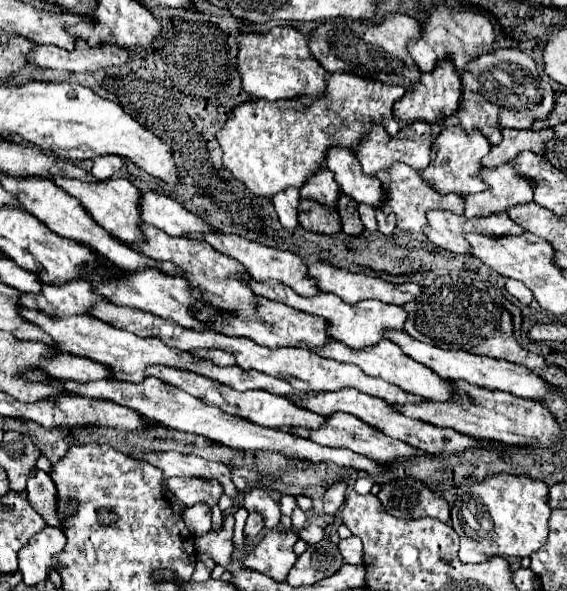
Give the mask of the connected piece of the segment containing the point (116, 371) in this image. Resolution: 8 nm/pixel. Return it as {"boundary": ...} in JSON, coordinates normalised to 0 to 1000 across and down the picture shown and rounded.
{"boundary":[[[34,523],[34,533],[48,543],[55,543],[58,550],[72,553],[83,567],[90,567],[90,574],[93,574],[90,591],[93,594],[101,594],[101,597],[136,597],[139,604],[160,604],[160,611],[175,611],[178,618],[196,618],[196,638],[210,641],[210,645],[245,648],[245,645],[256,641],[252,628],[263,618],[291,618],[291,621],[305,621],[305,624],[340,628],[340,631],[351,631],[358,638],[372,638],[372,641],[379,641],[393,651],[407,651],[411,658],[422,658],[422,662],[471,658],[474,665],[492,665],[492,668],[531,665],[531,662],[517,658],[499,641],[485,641],[485,638],[474,638],[474,635],[457,631],[457,628],[432,628],[432,624],[422,624],[418,618],[386,621],[386,618],[376,618],[365,607],[354,607],[354,604],[340,601],[340,597],[295,587],[287,577],[280,577],[273,570],[249,574],[249,570],[238,570],[235,563],[203,557],[203,553],[168,540],[168,536],[97,536],[97,533],[69,530],[62,523]]]}

